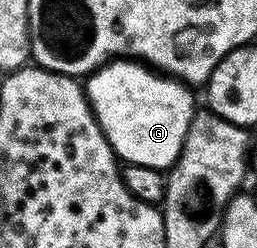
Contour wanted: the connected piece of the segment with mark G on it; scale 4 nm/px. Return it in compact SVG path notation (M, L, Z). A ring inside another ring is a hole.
M121 57L104 64L87 76L83 89L102 133L108 138L108 144L125 164L134 167L171 168L180 156L180 150L186 141L186 133L190 129L190 121L198 110L198 104L192 100L193 88L143 62Z

